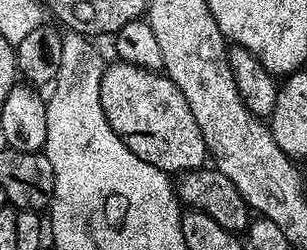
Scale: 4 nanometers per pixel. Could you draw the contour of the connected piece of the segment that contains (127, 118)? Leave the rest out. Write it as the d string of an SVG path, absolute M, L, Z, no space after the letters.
M114 61L114 66L106 65L101 75L99 98L103 104L103 114L107 116L107 124L139 156L139 160L147 160L147 164L155 164L164 174L180 176L189 170L200 170L206 165L207 151L203 132L199 132L199 124L195 124L195 116L191 116L191 108L179 92L179 88L164 73L155 70L144 70L141 66Z

